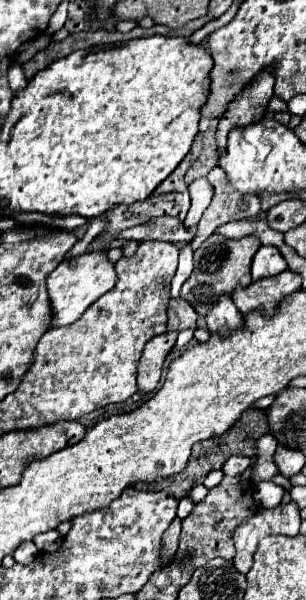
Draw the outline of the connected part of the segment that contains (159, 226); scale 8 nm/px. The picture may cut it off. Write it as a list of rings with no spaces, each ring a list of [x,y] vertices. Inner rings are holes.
[[[159,216],[151,218],[145,224],[125,228],[117,234],[119,240],[167,240],[167,242],[191,242],[193,234],[183,226],[183,222],[175,216]]]

